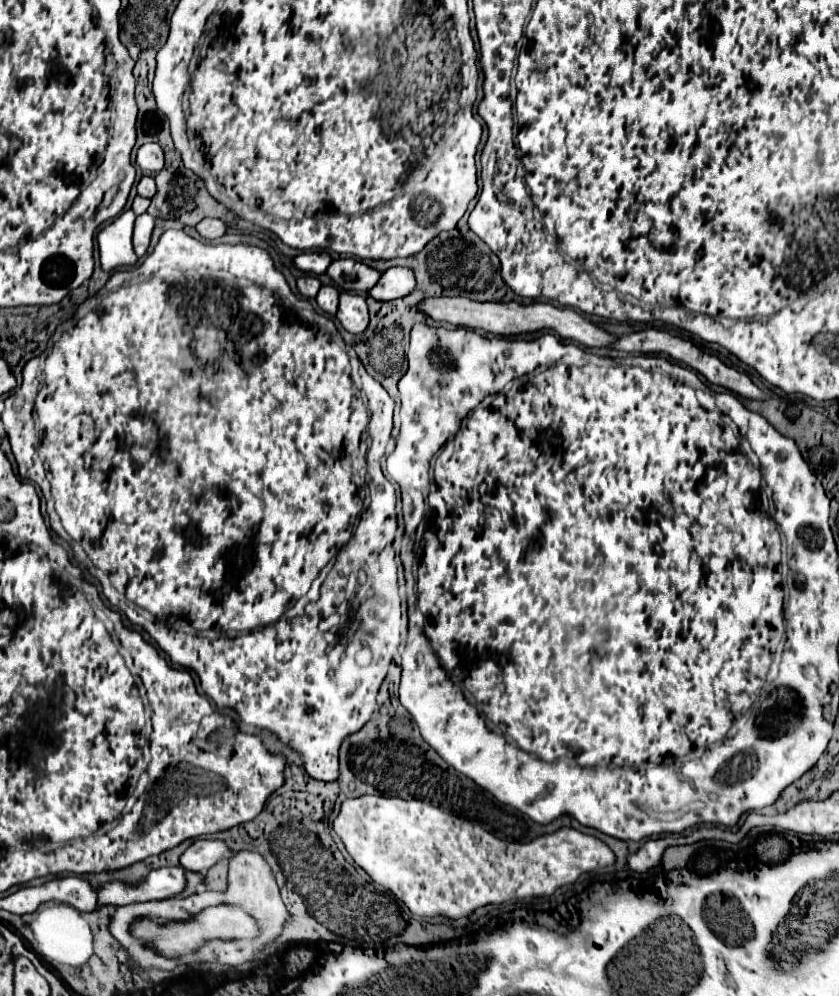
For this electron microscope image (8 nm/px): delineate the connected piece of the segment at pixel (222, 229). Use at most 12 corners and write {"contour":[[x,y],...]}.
{"contour":[[205,218],[197,232],[207,240],[221,238],[227,226],[219,218]]}

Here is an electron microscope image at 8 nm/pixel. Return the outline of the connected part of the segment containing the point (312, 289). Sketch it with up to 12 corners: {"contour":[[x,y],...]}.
{"contour":[[303,276],[297,288],[303,296],[315,298],[321,282],[317,276]]}

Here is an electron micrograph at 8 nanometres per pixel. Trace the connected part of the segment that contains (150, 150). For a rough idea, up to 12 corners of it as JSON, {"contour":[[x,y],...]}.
{"contour":[[157,142],[137,150],[137,166],[159,172],[165,166],[165,152]]}

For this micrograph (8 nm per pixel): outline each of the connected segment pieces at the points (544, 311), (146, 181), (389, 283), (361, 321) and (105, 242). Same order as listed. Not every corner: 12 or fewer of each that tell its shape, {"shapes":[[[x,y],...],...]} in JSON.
{"shapes":[[[427,298],[419,310],[499,336],[555,330],[585,346],[613,334],[541,302]],[[143,176],[137,184],[139,196],[155,196],[155,180]],[[389,268],[379,286],[375,300],[397,300],[417,288],[409,268]],[[343,292],[337,320],[351,334],[369,324],[367,302]],[[127,210],[97,234],[101,268],[133,266],[135,218]]]}

